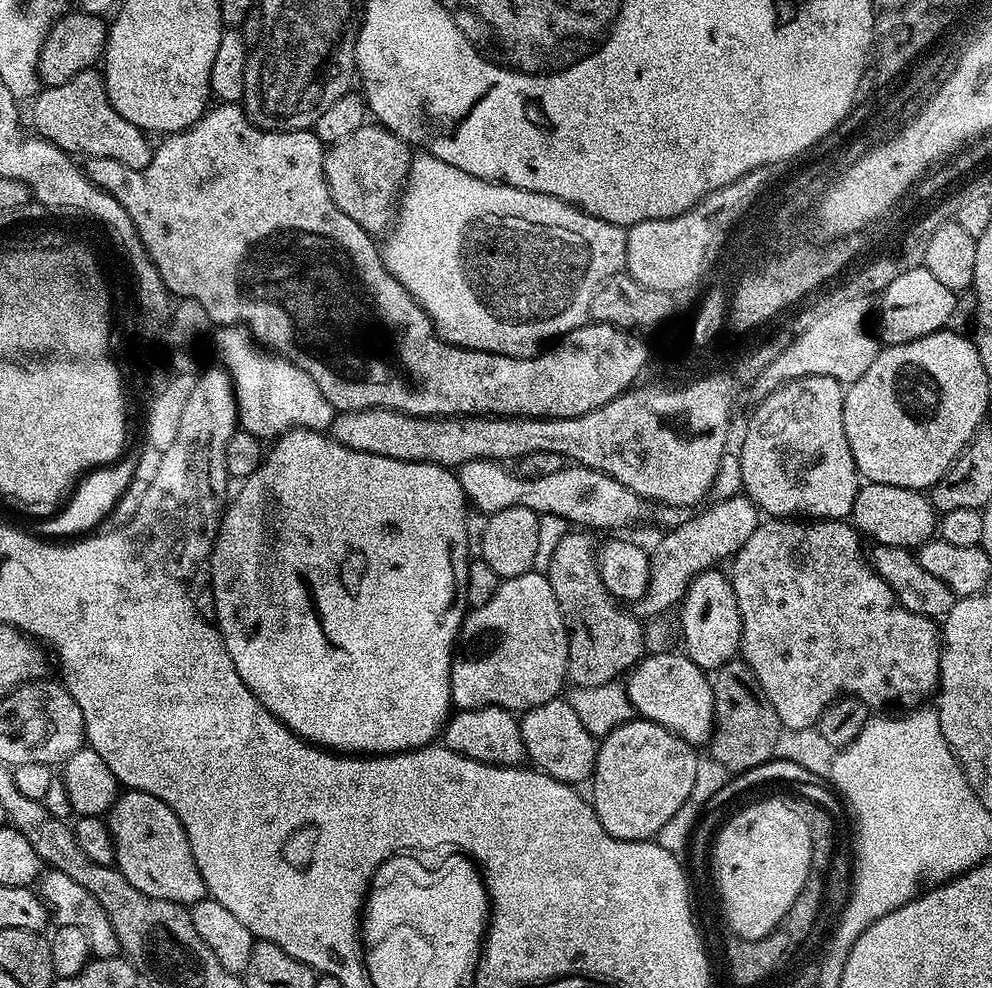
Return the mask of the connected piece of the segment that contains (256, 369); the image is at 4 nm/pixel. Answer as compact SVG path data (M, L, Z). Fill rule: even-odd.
M220 326L216 331L216 356L236 389L236 411L241 429L261 438L275 438L292 428L331 429L334 409L318 390L314 378L283 355L261 346L243 326Z

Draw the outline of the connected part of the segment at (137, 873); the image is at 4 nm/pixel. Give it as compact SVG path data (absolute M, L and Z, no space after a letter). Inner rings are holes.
M121 791L111 812L107 813L106 823L116 847L115 867L134 890L142 890L142 894L150 898L162 898L185 906L194 905L208 896L186 830L166 802L154 798L154 794Z

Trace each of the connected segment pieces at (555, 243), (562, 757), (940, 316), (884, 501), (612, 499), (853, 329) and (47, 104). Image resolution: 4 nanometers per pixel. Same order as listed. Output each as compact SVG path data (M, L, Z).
M416 154L394 223L383 237L382 255L388 273L424 307L444 339L459 348L530 356L553 338L589 323L598 286L625 267L627 237L621 225L594 218L553 196L474 178L442 158Z
M557 698L546 702L542 706L534 706L528 709L519 717L520 733L522 734L522 742L528 751L527 759L539 771L553 776L558 782L563 784L571 784L580 786L580 783L591 781L592 771L596 765L596 750L598 747L597 737L591 736L586 730L586 726L582 726L582 718L578 718L578 714L574 714L574 706L571 702L564 698Z
M926 267L911 268L906 274L898 274L890 286L879 293L880 332L878 336L885 345L914 342L926 334L948 328L950 314L954 314L957 293L950 291Z
M871 482L858 490L850 520L856 531L867 539L869 536L872 542L909 550L919 549L921 544L933 539L938 528L938 513L923 491Z
M484 459L471 460L457 467L456 473L465 497L485 515L510 506L524 506L542 516L562 516L572 522L580 522L581 527L597 530L622 528L634 521L644 507L640 497L628 487L592 468L570 464L554 474L535 477L516 476L505 468L499 461Z
M865 298L835 301L833 308L828 308L817 320L812 320L800 336L796 336L776 357L765 363L762 374L750 384L753 401L766 399L774 390L781 388L790 380L803 376L829 376L845 386L858 382L866 370L874 363L878 351L878 340L868 333L868 304Z
M96 70L80 72L70 82L62 82L62 86L37 91L31 104L35 135L64 152L83 158L114 158L114 162L131 168L144 168L150 162L154 148L151 143L148 145L149 137L134 122L126 122L118 114L108 97L105 77Z

